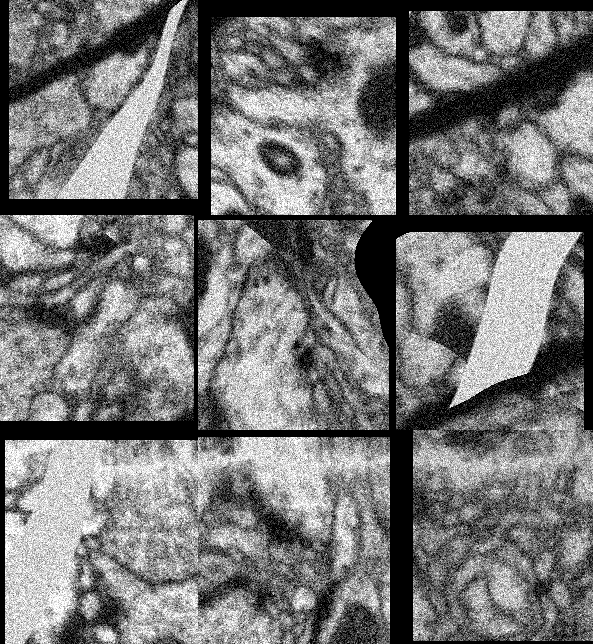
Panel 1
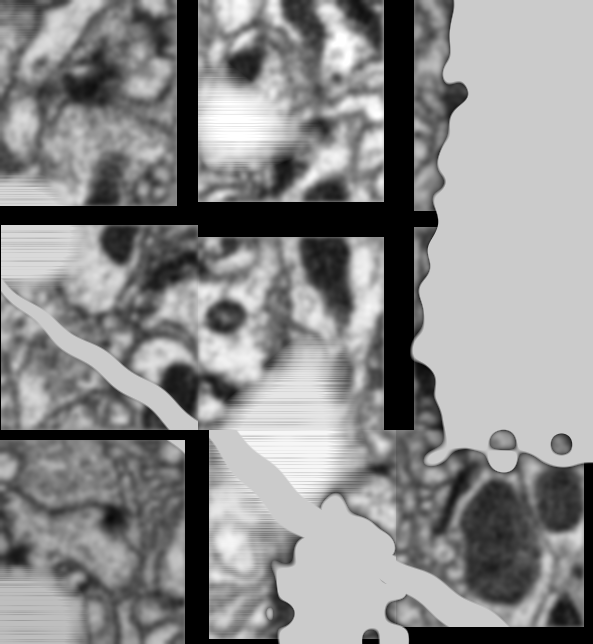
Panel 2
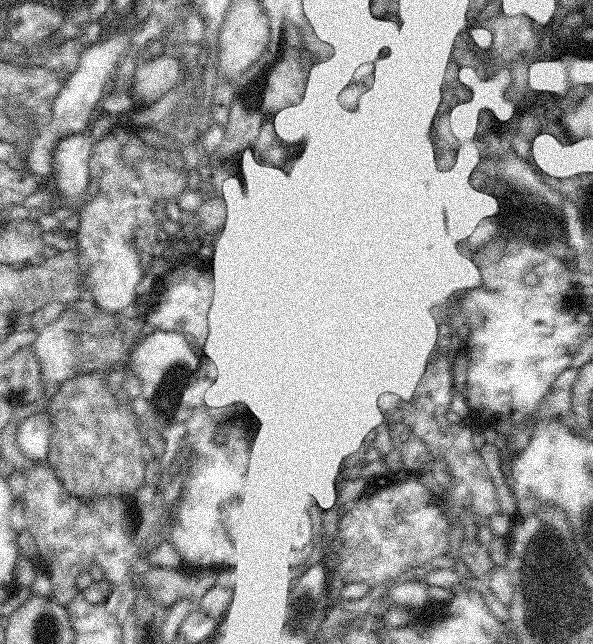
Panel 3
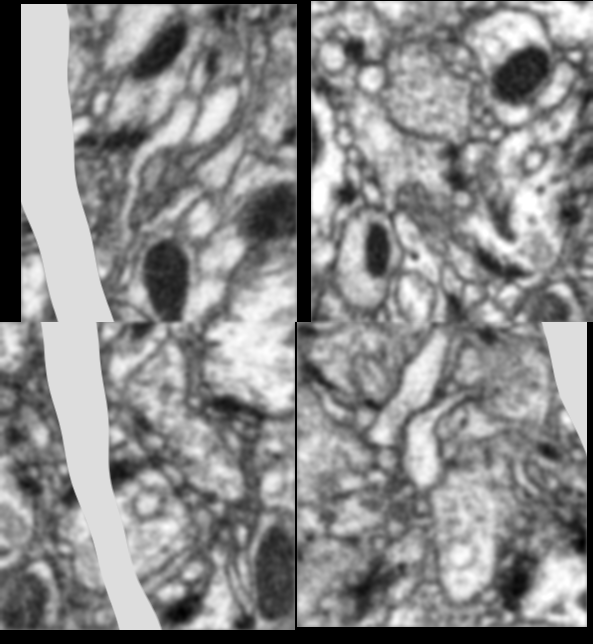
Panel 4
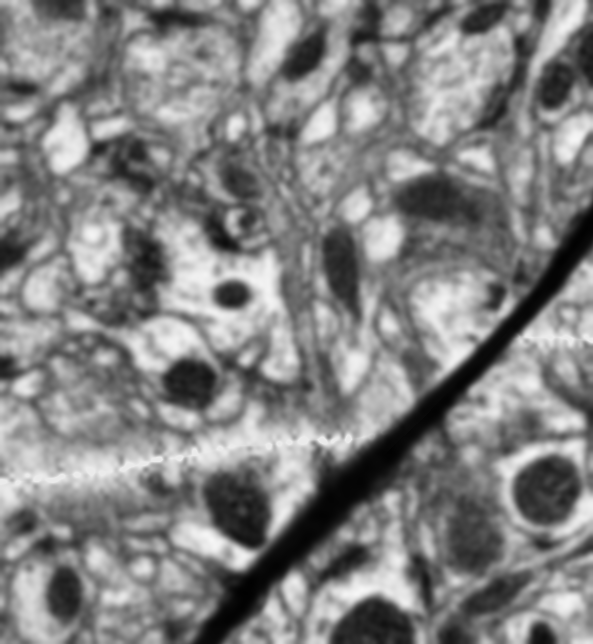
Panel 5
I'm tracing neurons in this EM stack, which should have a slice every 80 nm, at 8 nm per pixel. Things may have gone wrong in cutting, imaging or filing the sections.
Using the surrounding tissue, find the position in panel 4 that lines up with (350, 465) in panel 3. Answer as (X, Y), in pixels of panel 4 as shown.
(42, 462)

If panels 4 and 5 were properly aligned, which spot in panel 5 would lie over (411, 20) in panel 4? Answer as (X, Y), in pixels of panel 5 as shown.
(60, 321)

